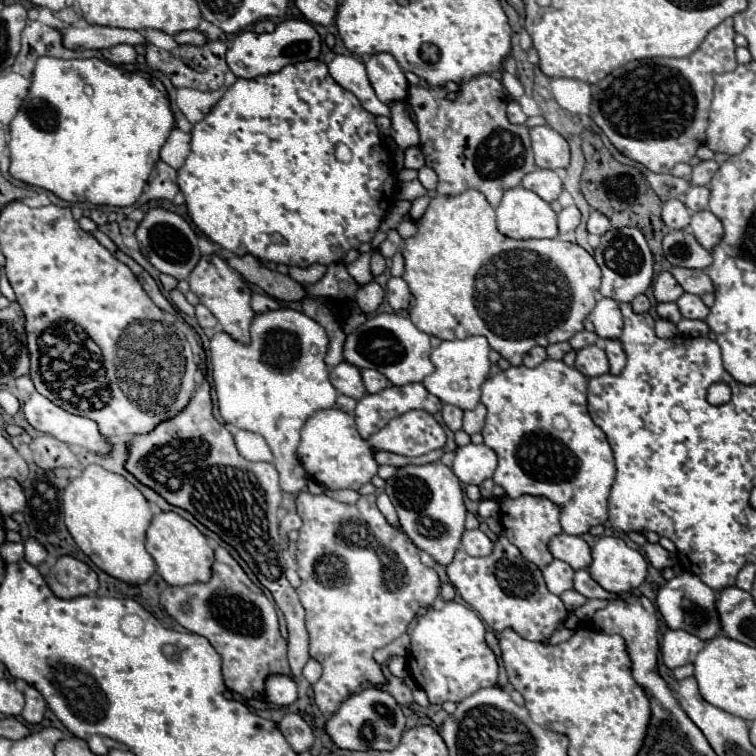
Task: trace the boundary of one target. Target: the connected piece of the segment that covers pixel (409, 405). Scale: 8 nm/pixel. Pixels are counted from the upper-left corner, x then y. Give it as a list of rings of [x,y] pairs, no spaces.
[[[422,384],[390,386],[376,394],[366,394],[356,406],[356,426],[364,440],[382,430],[390,418],[400,416],[408,410],[422,408],[430,412],[442,426],[442,400],[432,396]]]

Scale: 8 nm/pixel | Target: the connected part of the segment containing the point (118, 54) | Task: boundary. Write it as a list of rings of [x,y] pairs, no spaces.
[[[118,44],[118,46],[112,46],[112,48],[104,48],[102,56],[110,64],[130,64],[130,62],[136,60],[136,52],[128,44]]]

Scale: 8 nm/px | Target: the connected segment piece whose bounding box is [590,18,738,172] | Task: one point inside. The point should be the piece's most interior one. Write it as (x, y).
(644, 101)

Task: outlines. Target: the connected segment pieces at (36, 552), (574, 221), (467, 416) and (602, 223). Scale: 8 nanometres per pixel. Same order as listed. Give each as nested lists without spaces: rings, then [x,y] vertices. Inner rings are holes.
[[[28,538],[28,540],[24,542],[24,548],[26,548],[26,556],[24,556],[24,558],[26,558],[30,564],[38,566],[40,562],[44,562],[44,558],[46,558],[46,550],[44,550],[36,540]]]
[[[568,206],[558,212],[558,228],[560,232],[570,232],[580,224],[580,210],[576,206]]]
[[[478,404],[474,410],[464,412],[464,432],[468,432],[468,434],[482,432],[484,422],[486,422],[486,406],[484,404]]]
[[[590,212],[588,218],[588,232],[590,234],[604,234],[606,230],[610,230],[610,221],[602,212]]]

